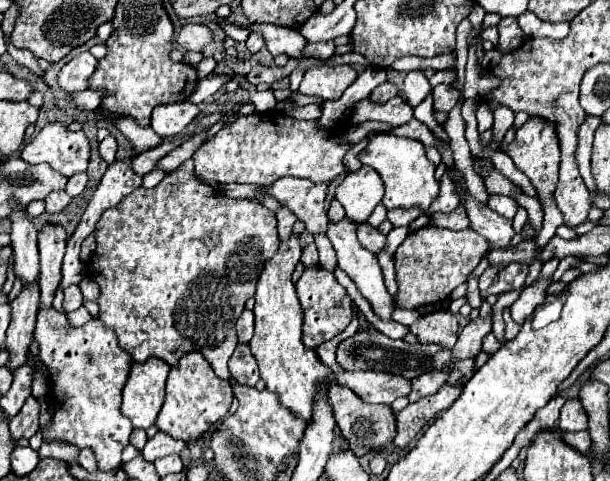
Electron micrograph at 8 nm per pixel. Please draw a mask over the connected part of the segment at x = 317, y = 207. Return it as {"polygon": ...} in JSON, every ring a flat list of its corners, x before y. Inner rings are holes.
{"polygon":[[280,178,272,186,264,186,258,194,272,196,282,206,290,208,290,212,304,222,310,234,326,234,328,216,324,210,328,184,312,184,300,178]]}

